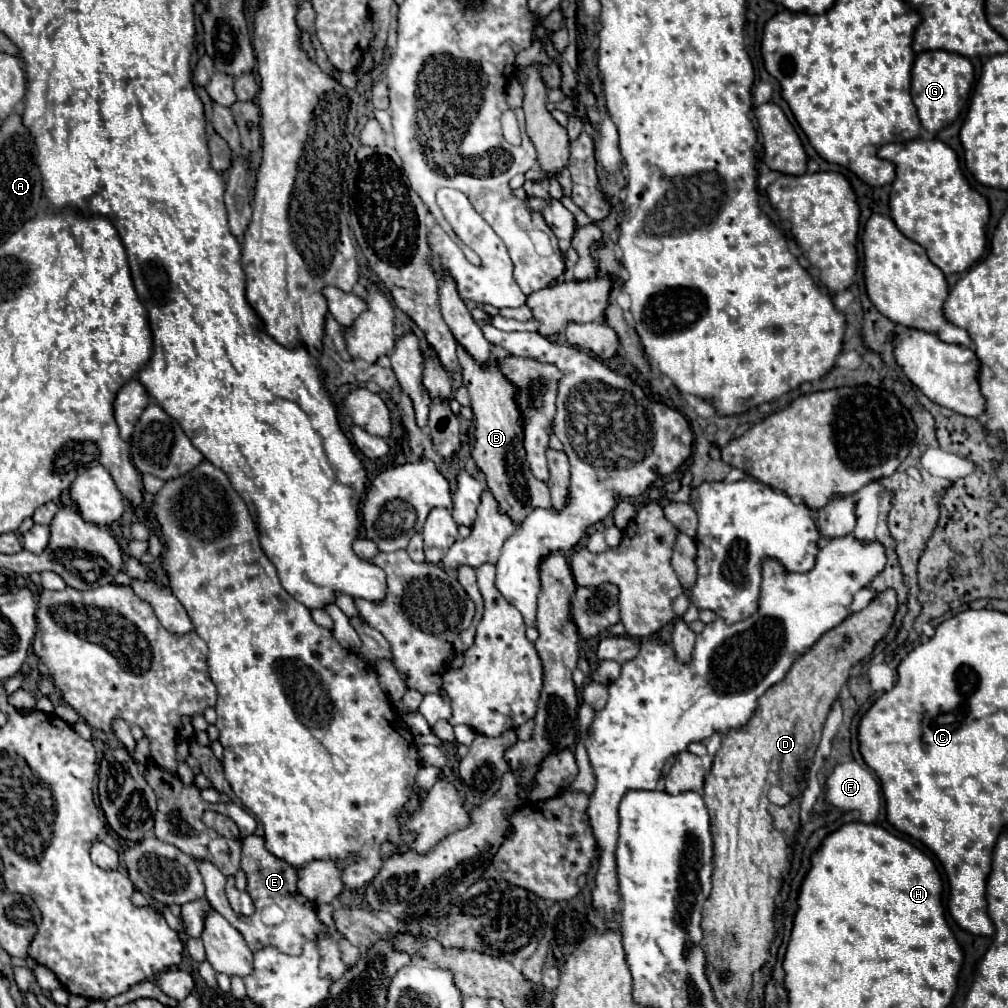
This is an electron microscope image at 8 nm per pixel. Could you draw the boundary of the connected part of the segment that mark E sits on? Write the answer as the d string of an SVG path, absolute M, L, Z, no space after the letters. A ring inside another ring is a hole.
M246 836L242 840L242 870L246 874L248 880L248 894L254 900L256 912L252 916L240 916L236 912L232 912L228 898L224 894L224 886L226 886L226 876L210 862L200 862L198 870L204 878L204 886L206 886L206 898L212 902L212 908L218 910L248 942L250 950L262 950L266 946L274 946L276 950L280 950L282 954L292 954L292 956L300 956L302 954L302 946L308 940L318 940L318 934L322 934L326 930L326 926L318 920L316 916L316 906L302 896L300 892L296 892L296 870L292 866L288 866L286 862L280 862L278 858L274 858L266 848L264 848L264 838L260 836ZM272 904L280 906L272 912Z

